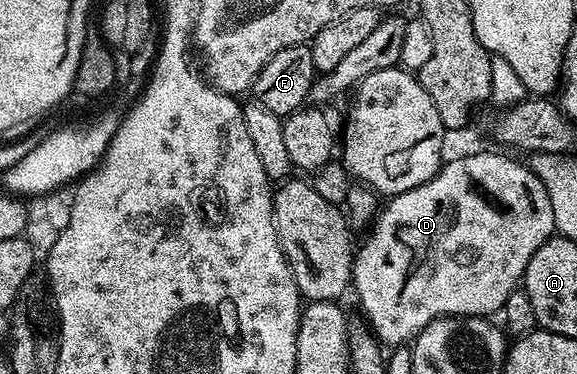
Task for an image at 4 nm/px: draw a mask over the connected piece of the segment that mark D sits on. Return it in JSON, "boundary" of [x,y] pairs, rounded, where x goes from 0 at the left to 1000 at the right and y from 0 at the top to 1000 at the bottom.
{"boundary":[[[854,404],[776,428],[747,484],[679,524],[669,543],[643,599],[633,660],[617,663],[608,759],[610,775],[619,775],[631,861],[667,922],[707,920],[747,858],[769,842],[847,848],[853,832],[867,834],[879,794],[908,749],[927,666],[962,628],[962,570],[938,476],[922,444],[908,447]]]}

